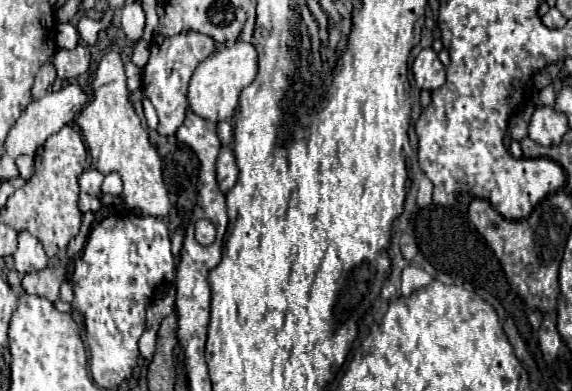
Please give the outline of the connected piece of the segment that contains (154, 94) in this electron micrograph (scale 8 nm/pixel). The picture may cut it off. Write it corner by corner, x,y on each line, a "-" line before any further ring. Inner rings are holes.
180,32
178,36
154,36
150,44
150,60
144,68
142,86
146,98
152,102
156,114
158,114
158,134
160,136
172,136
184,122
184,114
188,108
188,82
194,72
194,68
206,60
214,52
216,44
210,36
204,36
200,32

